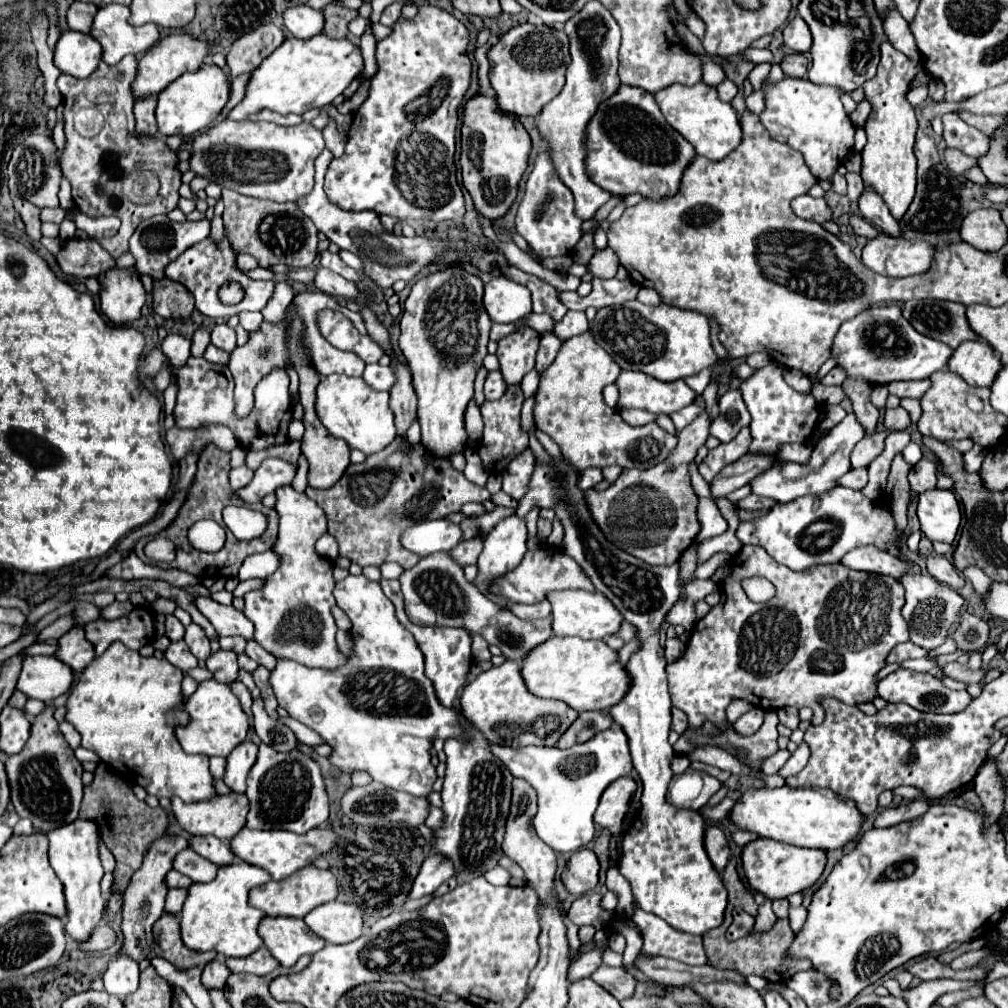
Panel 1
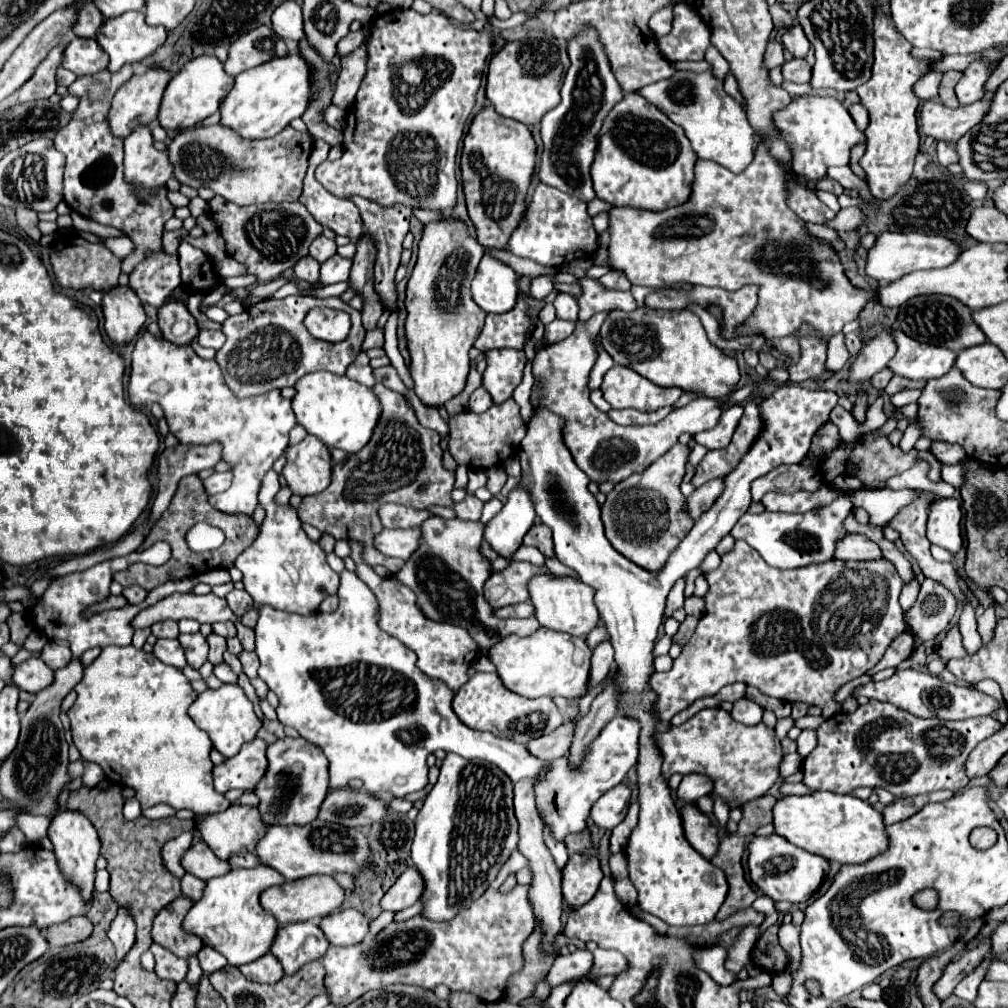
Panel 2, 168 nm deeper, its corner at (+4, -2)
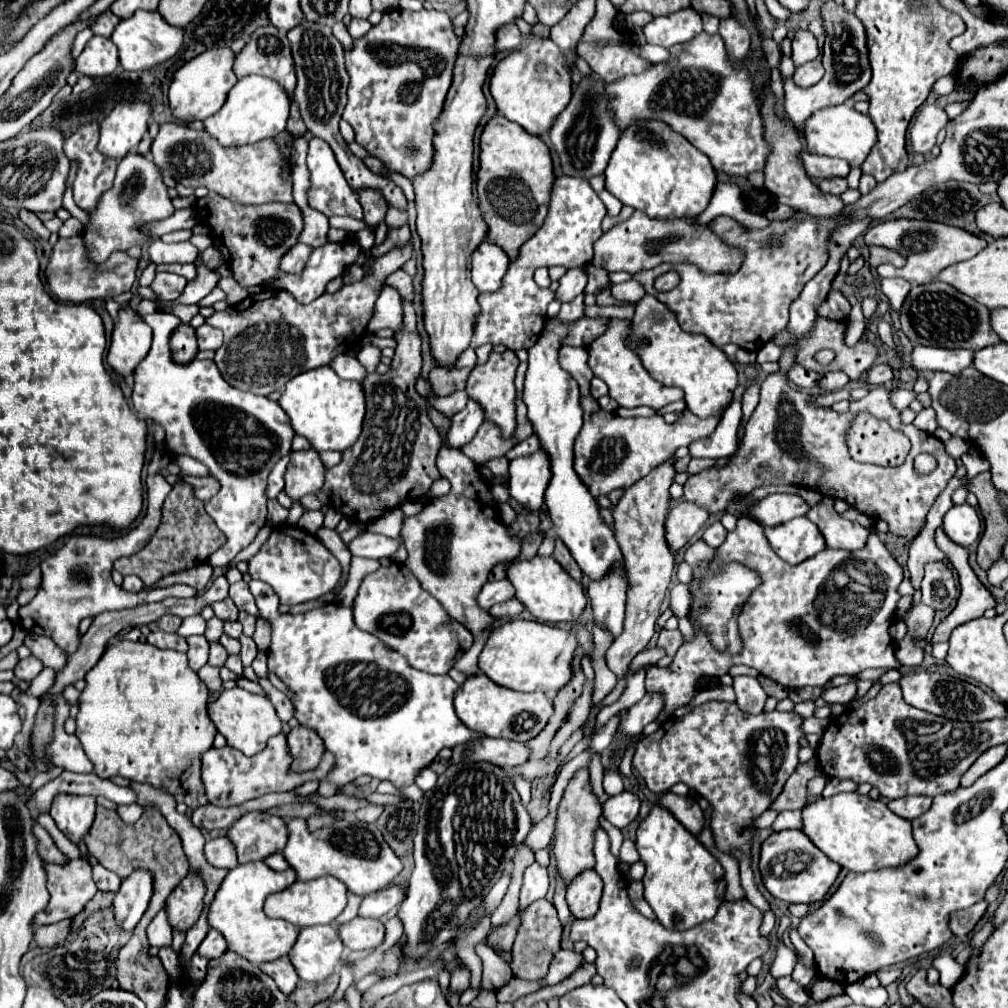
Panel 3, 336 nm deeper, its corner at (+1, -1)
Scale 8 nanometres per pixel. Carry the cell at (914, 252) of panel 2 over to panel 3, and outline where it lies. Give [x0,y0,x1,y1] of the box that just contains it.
[864,218,988,284]

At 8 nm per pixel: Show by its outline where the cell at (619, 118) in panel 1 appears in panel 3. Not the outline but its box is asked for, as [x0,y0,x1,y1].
[606,122,716,220]

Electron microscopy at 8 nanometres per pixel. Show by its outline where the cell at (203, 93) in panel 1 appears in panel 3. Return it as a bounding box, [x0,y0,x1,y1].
[170,48,236,122]

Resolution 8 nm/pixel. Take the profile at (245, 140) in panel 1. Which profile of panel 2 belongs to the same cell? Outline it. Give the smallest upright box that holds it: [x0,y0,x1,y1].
[169,123,315,205]

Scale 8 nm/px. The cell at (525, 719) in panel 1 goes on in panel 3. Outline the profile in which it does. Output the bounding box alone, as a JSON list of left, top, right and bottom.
[454,674,552,742]

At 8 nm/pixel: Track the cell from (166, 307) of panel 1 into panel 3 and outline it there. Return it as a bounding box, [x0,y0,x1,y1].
[170,324,198,364]

